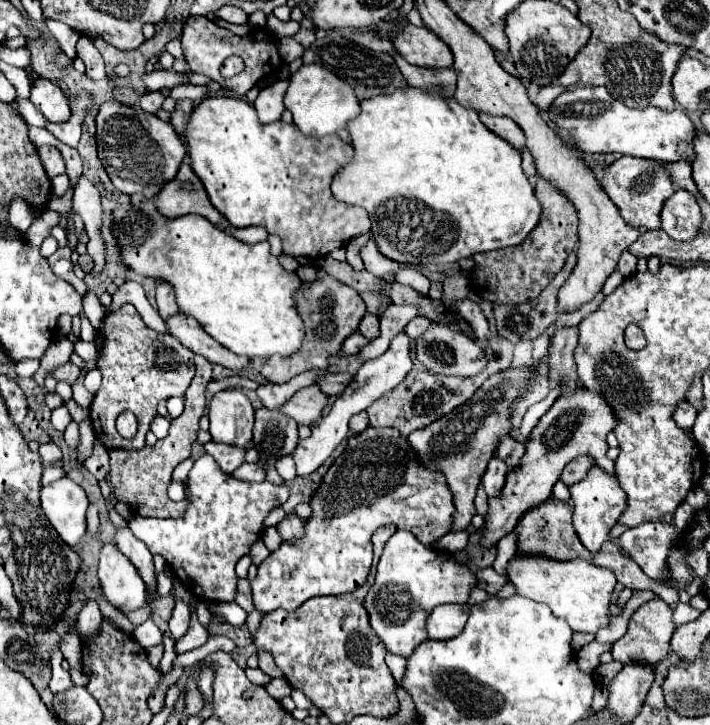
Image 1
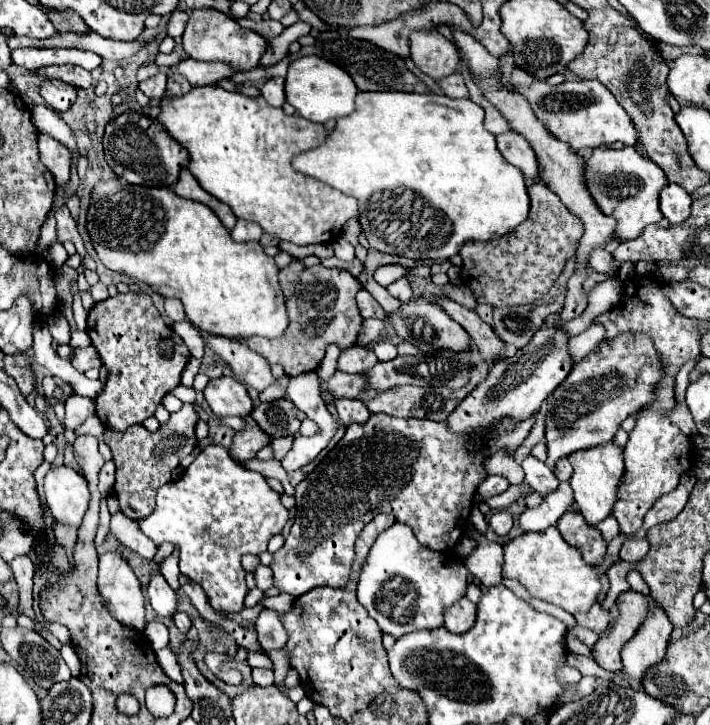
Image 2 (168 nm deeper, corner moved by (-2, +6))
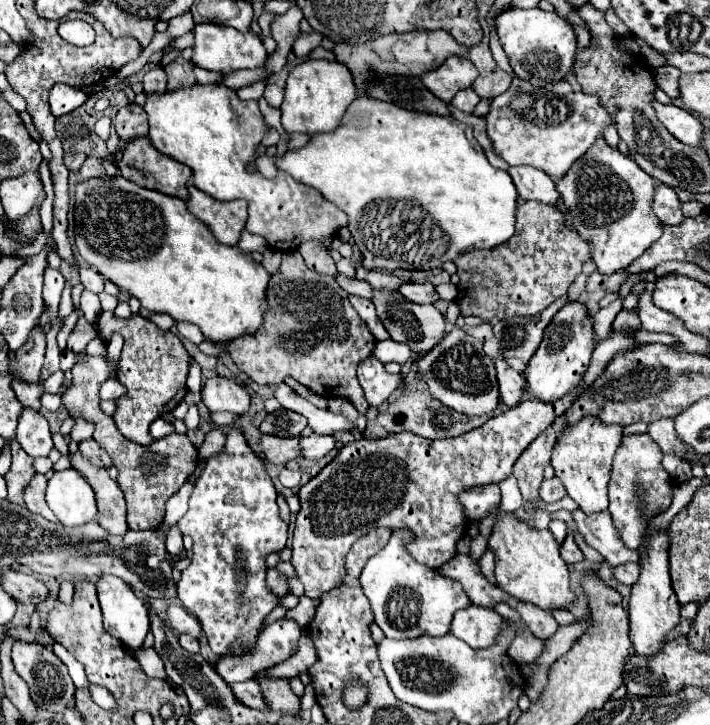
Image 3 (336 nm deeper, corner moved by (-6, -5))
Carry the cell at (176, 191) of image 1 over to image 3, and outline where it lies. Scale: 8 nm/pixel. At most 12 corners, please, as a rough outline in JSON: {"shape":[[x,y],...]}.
{"shape":[[189,184],[187,208],[221,244],[235,246],[247,202],[219,202]]}

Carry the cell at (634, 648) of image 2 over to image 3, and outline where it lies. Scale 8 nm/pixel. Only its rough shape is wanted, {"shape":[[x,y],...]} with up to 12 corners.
{"shape":[[667,532],[651,538],[629,598],[631,640],[655,656],[677,628]]}

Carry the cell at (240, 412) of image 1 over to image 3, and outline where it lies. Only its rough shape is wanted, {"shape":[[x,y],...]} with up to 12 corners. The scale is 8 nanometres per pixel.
{"shape":[[227,378],[207,380],[201,396],[209,412],[241,416],[247,390]]}

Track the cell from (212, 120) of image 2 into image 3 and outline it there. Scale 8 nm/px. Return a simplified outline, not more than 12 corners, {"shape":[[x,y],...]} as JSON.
{"shape":[[219,84],[147,96],[153,146],[275,250],[349,224],[283,170],[257,102]]}

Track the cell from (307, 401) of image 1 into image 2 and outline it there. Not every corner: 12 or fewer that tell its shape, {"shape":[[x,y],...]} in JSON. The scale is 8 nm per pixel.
{"shape":[[335,371],[321,381],[335,399],[359,399],[367,391],[363,373]]}

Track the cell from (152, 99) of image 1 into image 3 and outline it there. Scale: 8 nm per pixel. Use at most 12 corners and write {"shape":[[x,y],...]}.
{"shape":[[161,66],[143,78],[147,94],[165,92],[165,72]]}

